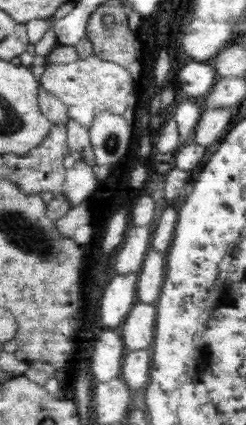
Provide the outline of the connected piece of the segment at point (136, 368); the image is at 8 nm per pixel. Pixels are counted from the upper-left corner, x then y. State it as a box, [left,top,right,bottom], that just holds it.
[120,349,151,391]

